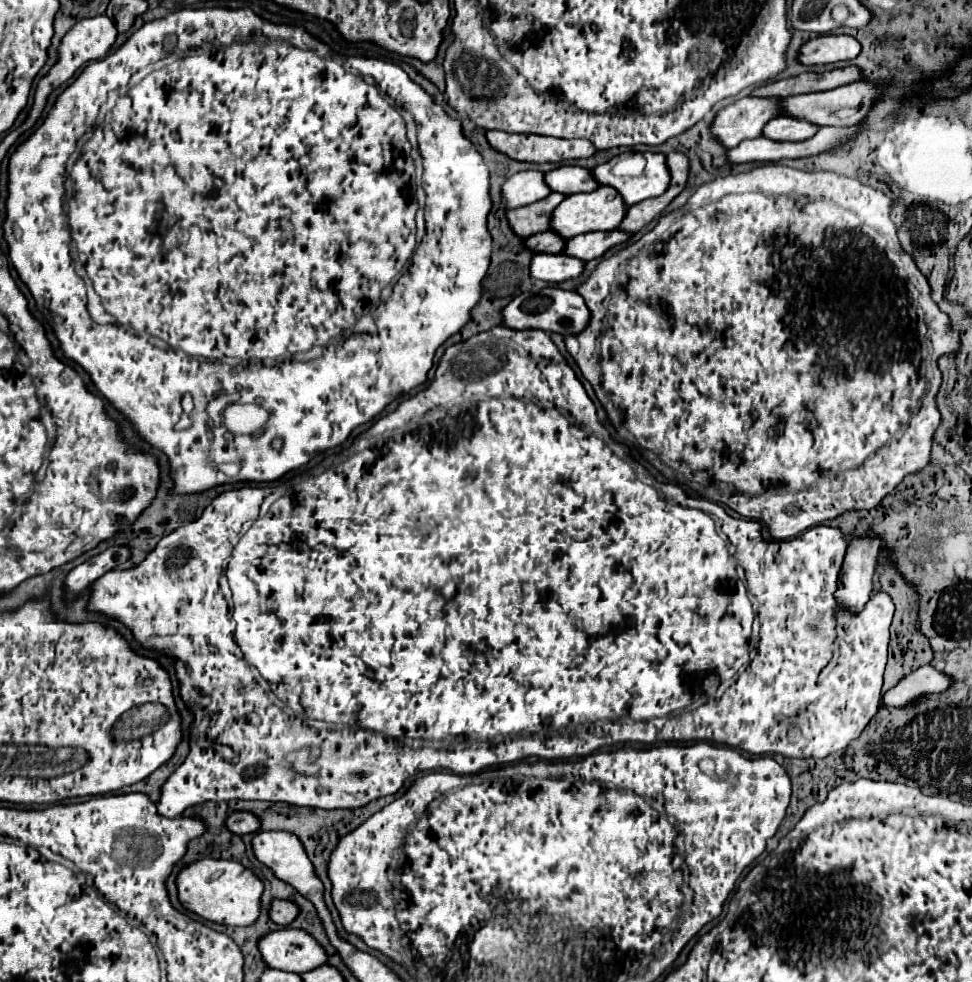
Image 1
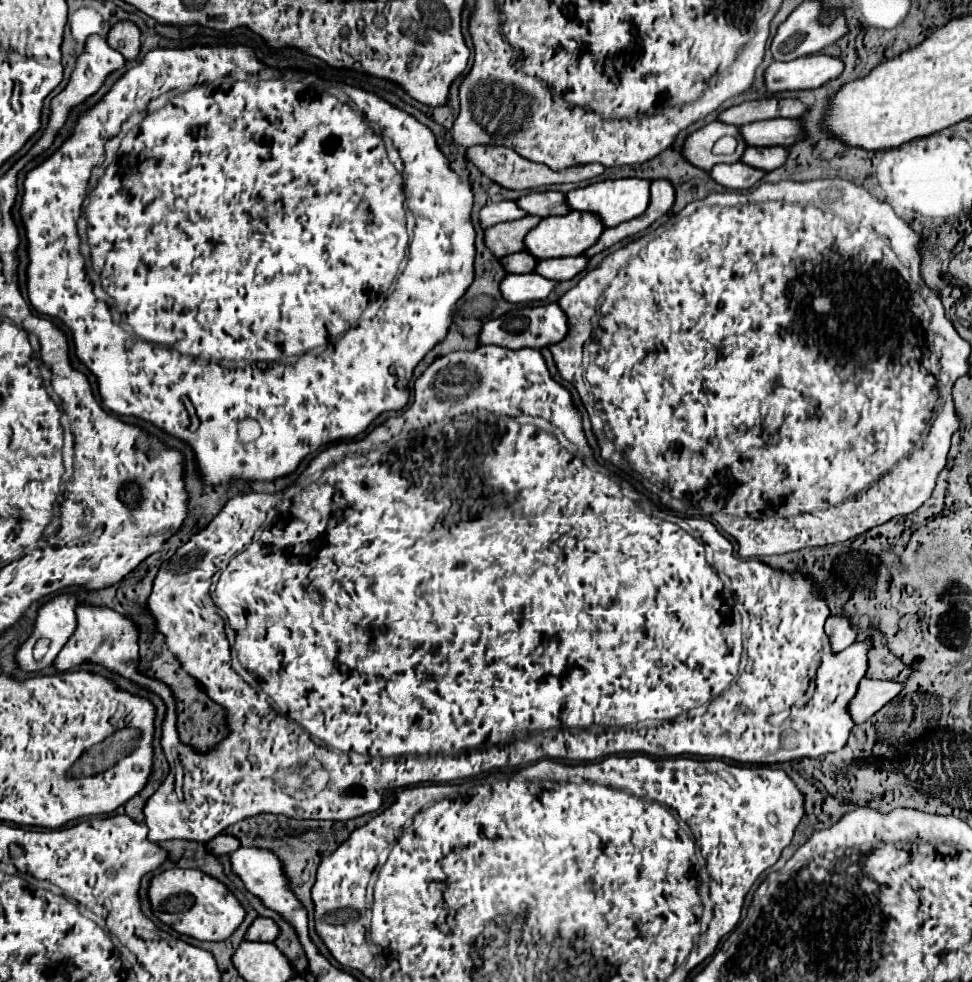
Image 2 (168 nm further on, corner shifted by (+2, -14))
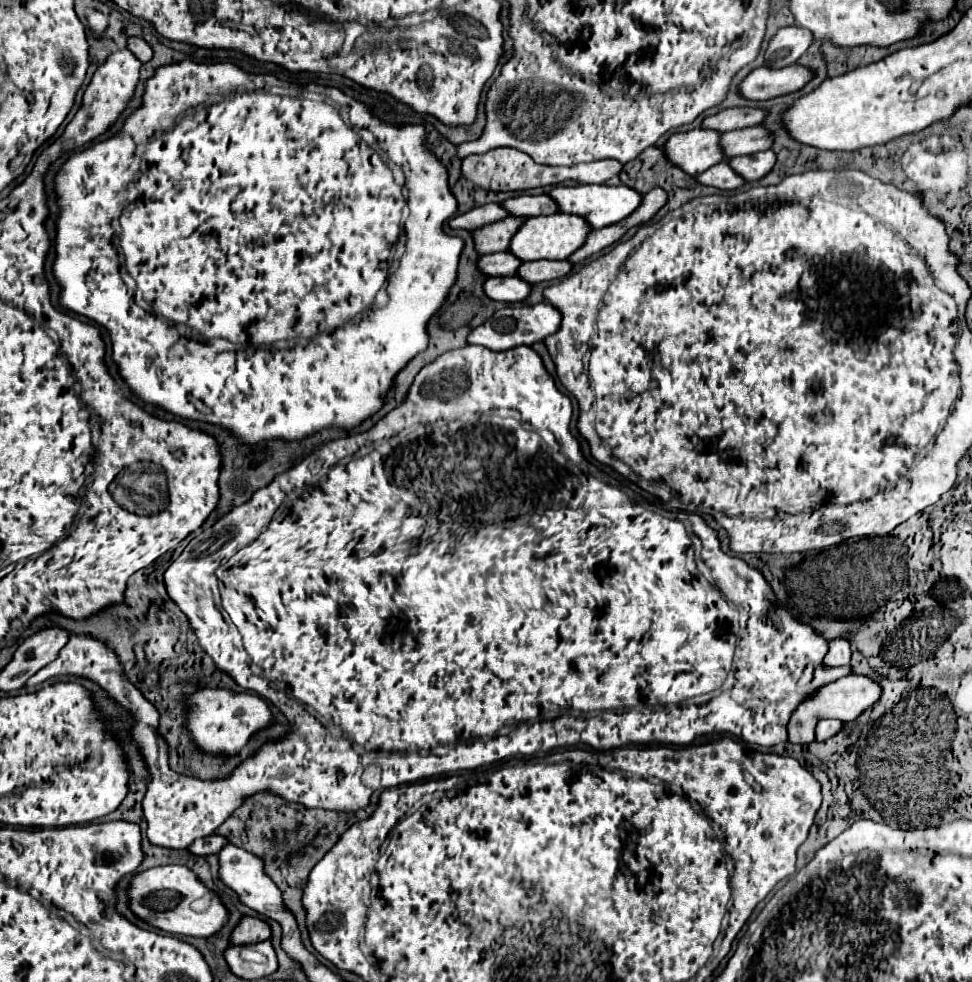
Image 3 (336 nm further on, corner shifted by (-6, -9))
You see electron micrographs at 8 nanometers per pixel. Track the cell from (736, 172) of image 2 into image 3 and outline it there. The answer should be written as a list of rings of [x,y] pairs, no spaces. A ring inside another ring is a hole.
[[[725,161],[723,163],[717,163],[715,167],[709,167],[703,173],[699,173],[697,175],[697,181],[699,183],[705,183],[705,185],[711,185],[711,187],[717,187],[717,189],[725,189],[725,191],[741,189],[747,183]]]

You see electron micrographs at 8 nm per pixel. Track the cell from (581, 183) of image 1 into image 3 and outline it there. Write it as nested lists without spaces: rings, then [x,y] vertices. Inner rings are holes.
[[[517,195],[501,203],[511,215],[553,215],[559,211],[557,203],[549,195]]]

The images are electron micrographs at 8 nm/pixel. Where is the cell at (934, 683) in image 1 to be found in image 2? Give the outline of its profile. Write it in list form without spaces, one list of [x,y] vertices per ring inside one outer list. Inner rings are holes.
[[[863,678],[857,686],[857,694],[849,702],[849,716],[855,724],[861,724],[869,720],[877,710],[881,710],[893,696],[897,696],[903,690],[903,684],[899,682],[887,682],[887,680],[871,680]]]

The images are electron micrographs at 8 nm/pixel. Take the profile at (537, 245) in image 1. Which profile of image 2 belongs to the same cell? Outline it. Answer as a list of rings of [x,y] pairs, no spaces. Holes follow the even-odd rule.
[[[525,250],[501,258],[501,266],[509,274],[529,274],[535,270],[535,264],[537,264],[537,260],[533,256],[529,256],[529,252],[525,252]]]

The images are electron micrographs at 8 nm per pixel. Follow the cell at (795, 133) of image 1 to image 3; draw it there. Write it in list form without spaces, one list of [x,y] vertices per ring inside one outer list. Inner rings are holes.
[[[761,151],[757,155],[739,155],[729,159],[729,165],[745,179],[745,181],[759,181],[763,179],[775,165],[777,155],[773,151]]]

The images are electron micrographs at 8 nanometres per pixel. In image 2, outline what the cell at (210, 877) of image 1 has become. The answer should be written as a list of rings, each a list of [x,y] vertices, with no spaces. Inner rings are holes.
[[[165,870],[151,878],[147,896],[151,912],[157,920],[171,926],[179,934],[203,942],[229,938],[245,918],[245,910],[241,908],[237,898],[219,880],[203,874],[201,870]]]

